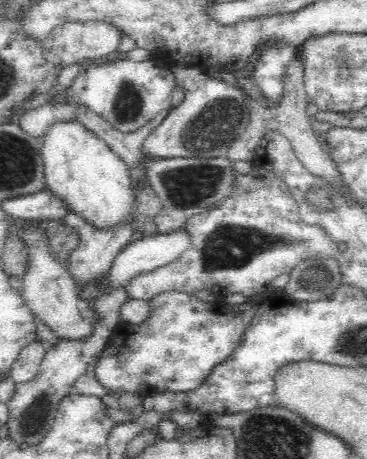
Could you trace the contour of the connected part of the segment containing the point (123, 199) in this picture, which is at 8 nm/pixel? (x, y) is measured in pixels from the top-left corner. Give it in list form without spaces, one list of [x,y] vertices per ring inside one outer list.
[[[63,117],[51,121],[40,136],[48,189],[64,197],[76,213],[94,225],[114,225],[127,216],[131,192],[127,190],[126,163],[80,120]]]

